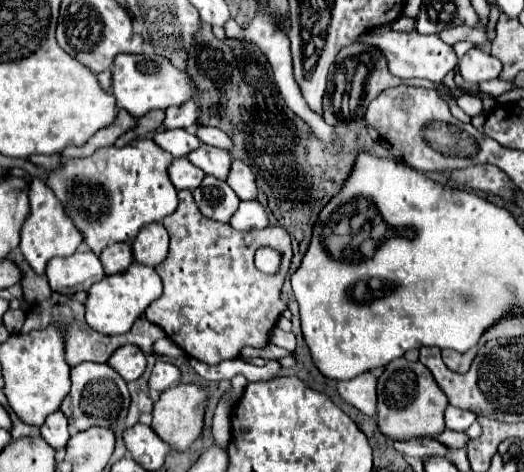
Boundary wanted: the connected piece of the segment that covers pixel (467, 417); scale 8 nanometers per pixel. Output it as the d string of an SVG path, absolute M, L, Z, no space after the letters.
M459 407L445 409L445 427L451 431L465 431L477 417L469 411L459 411Z

